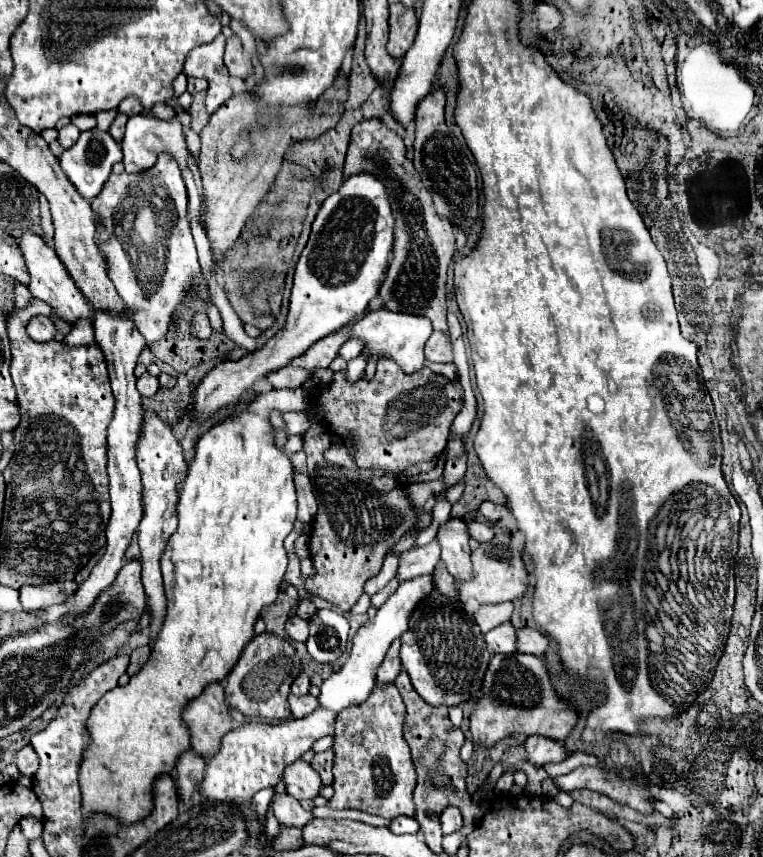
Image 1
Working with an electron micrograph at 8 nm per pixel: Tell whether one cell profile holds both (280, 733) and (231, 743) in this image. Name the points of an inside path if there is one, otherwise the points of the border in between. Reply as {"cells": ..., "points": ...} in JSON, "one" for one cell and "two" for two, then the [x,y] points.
{"cells":"one","points":[[256,738]]}

